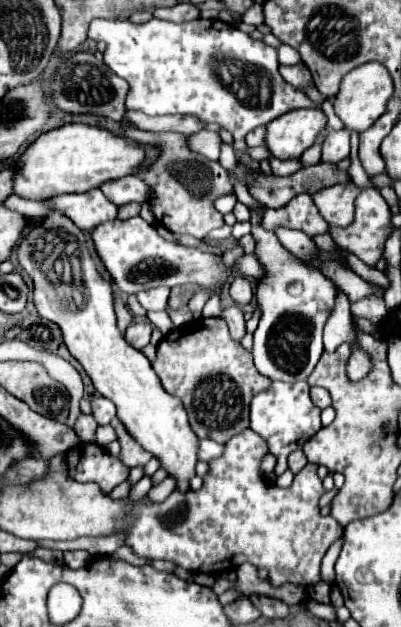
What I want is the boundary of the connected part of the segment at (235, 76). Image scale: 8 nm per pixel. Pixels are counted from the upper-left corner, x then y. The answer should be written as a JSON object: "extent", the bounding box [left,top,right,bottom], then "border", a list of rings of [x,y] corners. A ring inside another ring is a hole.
{"extent":[88,18,322,170],"border":[[[96,18],[90,24],[88,36],[96,42],[106,42],[106,54],[104,64],[116,72],[120,78],[124,78],[130,86],[126,108],[128,110],[140,110],[148,116],[160,116],[160,114],[184,114],[184,116],[196,116],[204,124],[218,124],[226,128],[234,136],[234,148],[240,152],[236,158],[242,166],[256,170],[258,162],[254,164],[250,156],[244,152],[244,136],[254,130],[256,126],[262,126],[290,110],[296,108],[316,108],[322,110],[320,104],[312,102],[304,92],[290,86],[278,72],[278,54],[276,48],[264,44],[262,40],[252,40],[250,34],[238,30],[232,24],[226,24],[222,20],[204,20],[196,18],[192,22],[174,24],[168,20],[152,18],[146,24],[132,24],[130,20],[104,20]]]}

